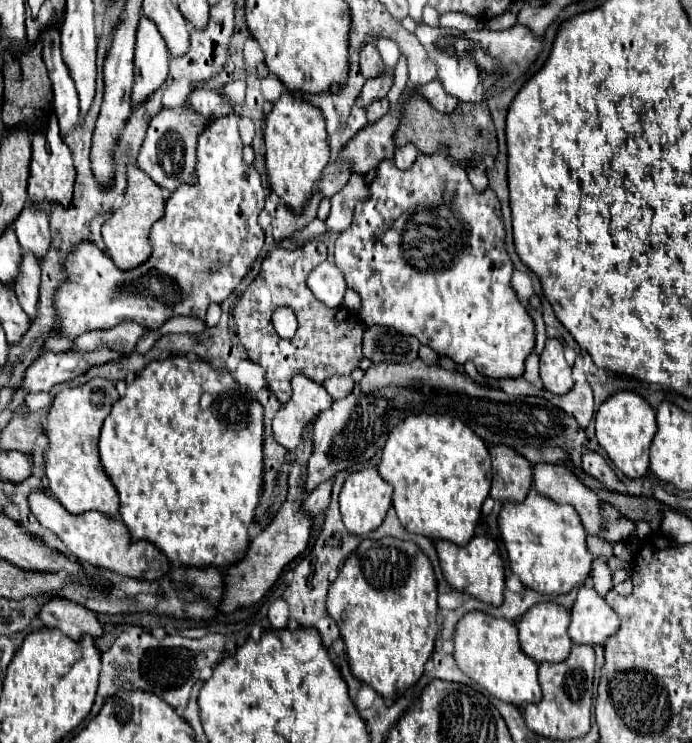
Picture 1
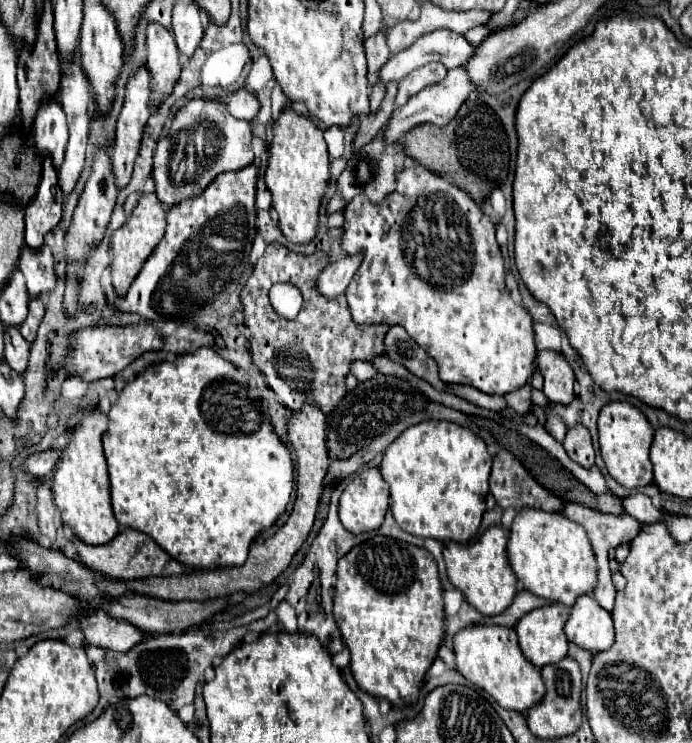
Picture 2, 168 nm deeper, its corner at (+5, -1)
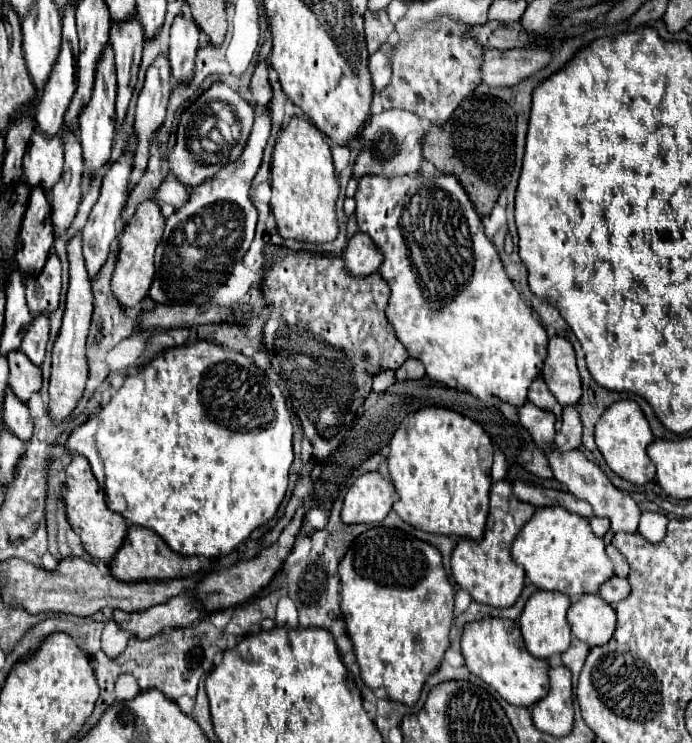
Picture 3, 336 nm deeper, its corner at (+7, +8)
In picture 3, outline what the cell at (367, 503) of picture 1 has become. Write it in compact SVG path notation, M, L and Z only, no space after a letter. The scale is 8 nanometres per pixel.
M378 471L362 473L348 489L342 507L342 519L352 523L378 523L398 501L398 493Z

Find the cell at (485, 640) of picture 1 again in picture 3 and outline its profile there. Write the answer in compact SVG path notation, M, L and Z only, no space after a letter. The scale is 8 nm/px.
M480 619L466 623L460 645L466 669L490 687L494 687L500 693L500 697L508 703L532 707L548 693L548 661L536 659L524 649L522 633L516 621Z

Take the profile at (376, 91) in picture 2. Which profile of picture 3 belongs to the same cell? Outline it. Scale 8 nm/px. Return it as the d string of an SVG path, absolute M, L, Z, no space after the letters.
M378 49L376 53L370 55L370 75L372 75L372 85L374 85L374 91L380 93L388 81L390 81L390 75L392 75L392 69L390 69L390 59L386 57L386 51L384 49Z

